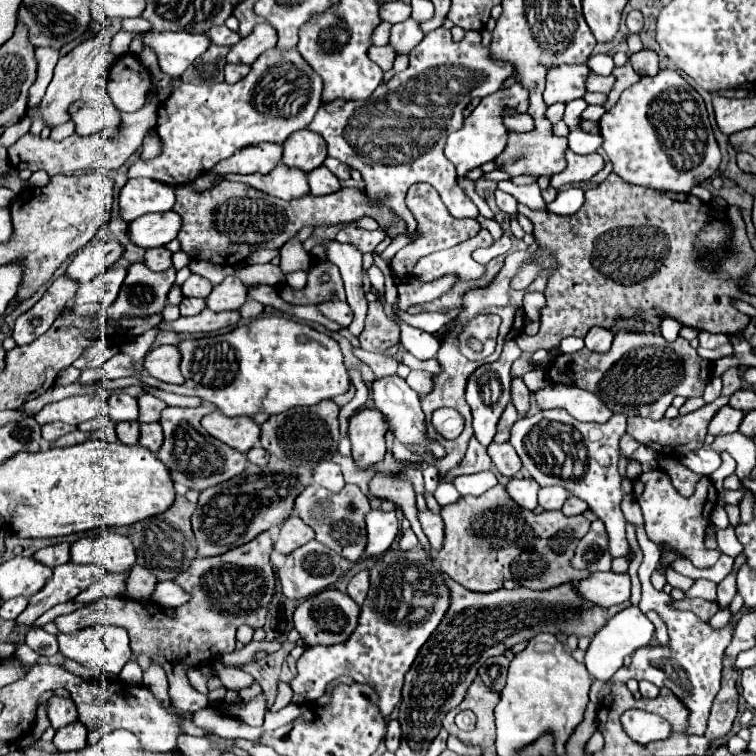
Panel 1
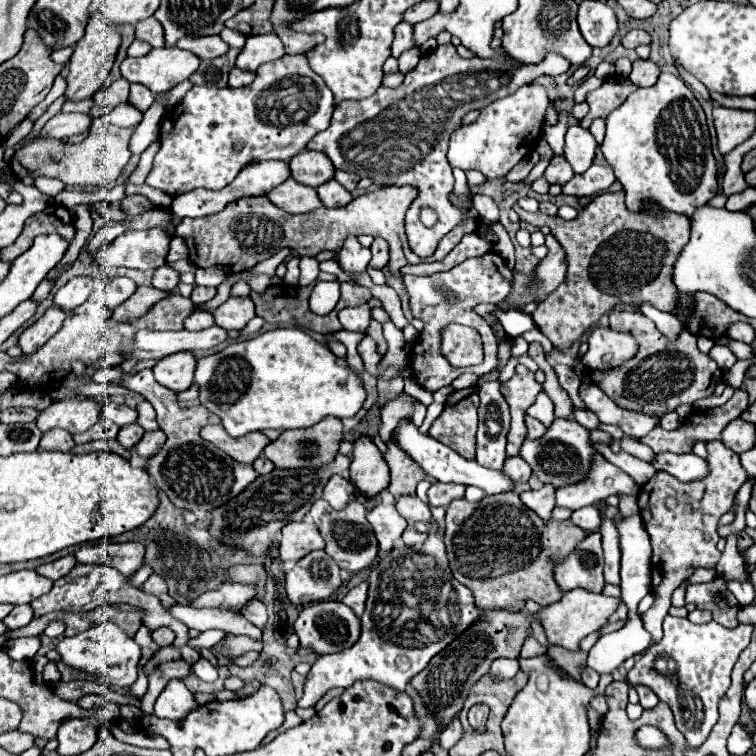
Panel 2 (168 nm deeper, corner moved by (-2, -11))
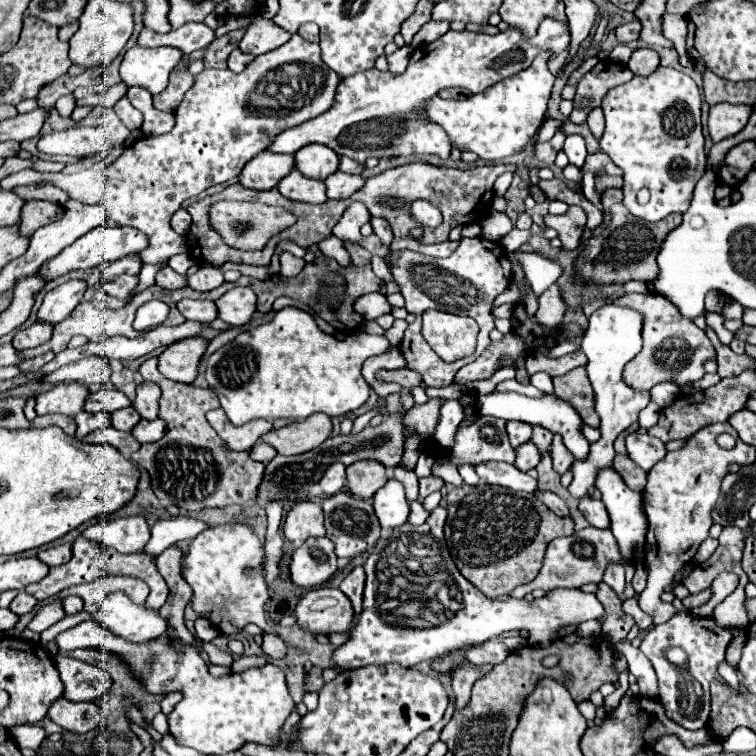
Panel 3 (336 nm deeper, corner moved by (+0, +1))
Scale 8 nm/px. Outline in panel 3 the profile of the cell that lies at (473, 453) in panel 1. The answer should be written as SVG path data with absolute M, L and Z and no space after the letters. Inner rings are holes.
M426 476L426 478L420 478L420 498L424 500L428 494L432 494L434 490L440 490L444 486L444 482L436 476Z

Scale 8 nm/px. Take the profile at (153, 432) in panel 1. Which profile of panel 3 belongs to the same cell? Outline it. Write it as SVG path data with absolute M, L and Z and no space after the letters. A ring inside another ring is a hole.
M156 418L156 420L140 420L134 428L132 434L136 436L138 442L148 444L148 442L158 442L166 432L166 424L164 420Z

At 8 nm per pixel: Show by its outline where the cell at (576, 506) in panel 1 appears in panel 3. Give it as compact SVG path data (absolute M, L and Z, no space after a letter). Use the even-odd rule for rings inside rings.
M584 496L580 500L580 512L594 528L608 528L608 512L602 500L592 500L590 496Z

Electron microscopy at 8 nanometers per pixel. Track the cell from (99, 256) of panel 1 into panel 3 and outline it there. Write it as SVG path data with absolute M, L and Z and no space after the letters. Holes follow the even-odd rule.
M70 280L66 284L56 286L44 296L44 302L38 310L38 320L50 326L60 324L82 302L84 292L86 292L86 284L82 280Z

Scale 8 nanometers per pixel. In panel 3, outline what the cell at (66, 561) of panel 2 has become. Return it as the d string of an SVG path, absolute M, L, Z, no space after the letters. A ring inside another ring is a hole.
M60 544L60 546L52 546L48 550L40 550L38 560L42 560L48 566L60 566L70 560L70 544Z

